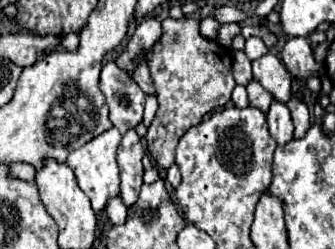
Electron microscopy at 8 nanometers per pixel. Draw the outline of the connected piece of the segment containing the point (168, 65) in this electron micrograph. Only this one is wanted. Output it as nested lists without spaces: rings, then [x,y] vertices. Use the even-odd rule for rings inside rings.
[[[166,18],[162,21],[162,37],[152,47],[150,73],[158,95],[158,113],[148,127],[144,139],[150,157],[164,169],[174,163],[174,149],[180,137],[194,125],[198,125],[206,113],[224,107],[230,101],[236,85],[232,77],[232,53],[218,41],[204,39],[198,31],[196,19]]]

